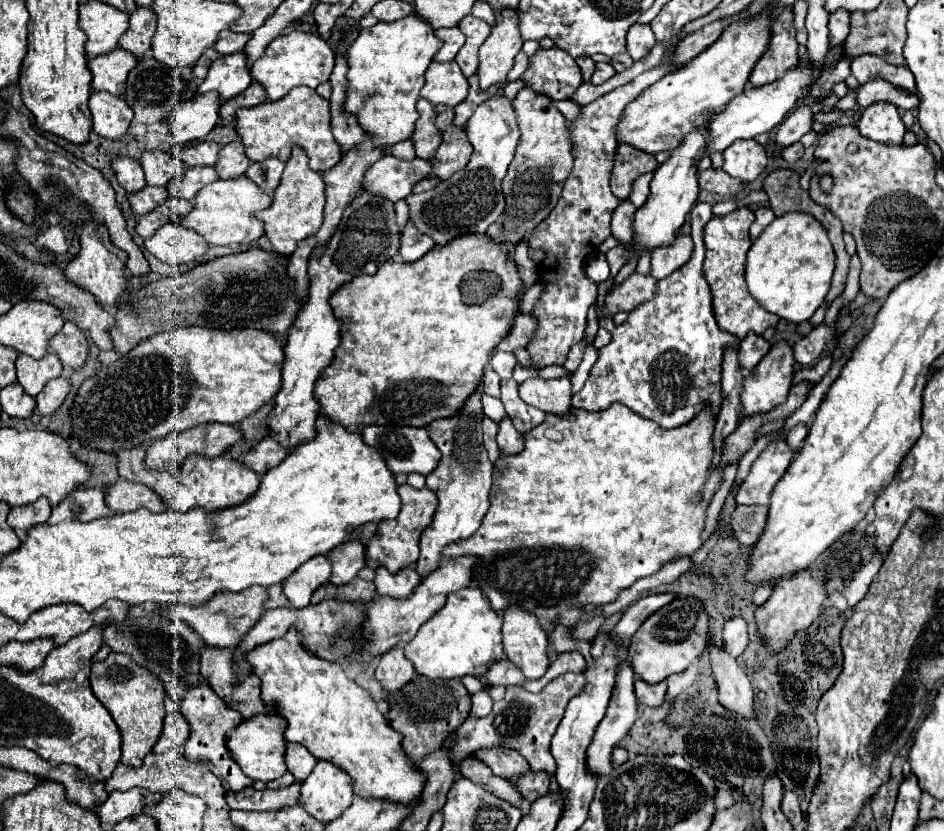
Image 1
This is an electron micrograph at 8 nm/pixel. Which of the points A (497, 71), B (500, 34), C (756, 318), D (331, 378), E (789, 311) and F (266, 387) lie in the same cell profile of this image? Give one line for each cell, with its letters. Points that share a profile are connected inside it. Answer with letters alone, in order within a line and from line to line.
A B
C
D
E
F

